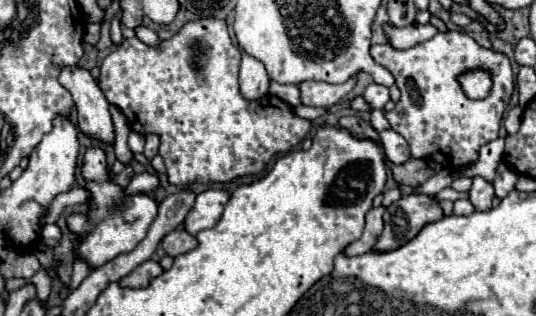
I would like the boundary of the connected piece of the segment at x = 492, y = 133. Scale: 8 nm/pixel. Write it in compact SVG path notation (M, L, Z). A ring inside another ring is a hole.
M447 31L447 33L437 33L433 39L421 43L421 45L415 45L411 49L405 49L405 51L393 49L391 45L373 45L371 57L375 63L385 67L395 77L395 83L401 91L401 97L399 97L395 109L385 111L385 117L387 117L391 129L401 133L407 139L413 159L429 159L449 171L459 171L477 161L481 145L499 137L499 123L501 123L503 111L507 109L507 101L511 99L513 87L515 87L513 71L511 71L511 63L507 59L507 55L477 45L477 41L469 35L465 35L463 31ZM465 69L471 69L471 71L483 69L483 71L491 73L493 87L485 99L469 99L461 91L459 75Z

